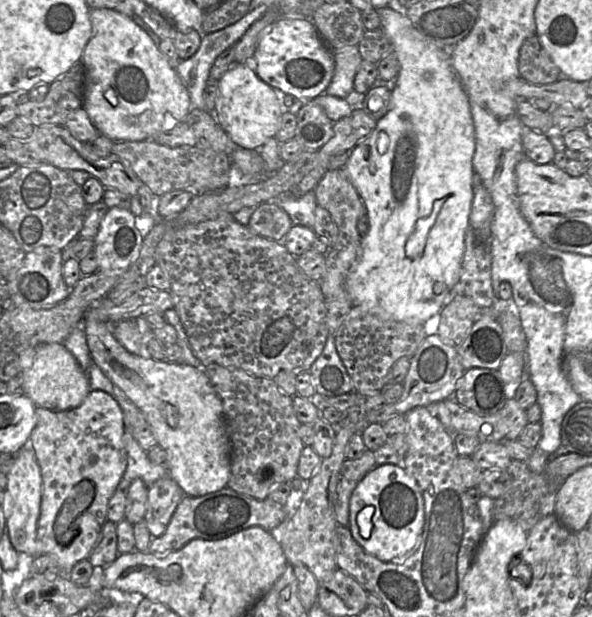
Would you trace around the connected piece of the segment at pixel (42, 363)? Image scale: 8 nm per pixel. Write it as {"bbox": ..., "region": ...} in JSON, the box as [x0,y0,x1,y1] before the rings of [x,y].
{"bbox":[18,343,91,411],"region":[[[62,343],[40,344],[22,352],[18,358],[24,394],[36,406],[52,411],[78,407],[91,391],[87,373]]]}

